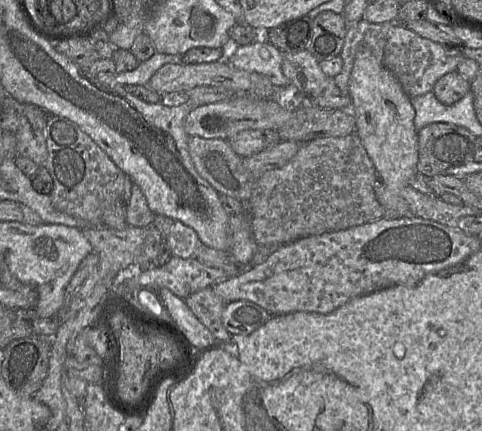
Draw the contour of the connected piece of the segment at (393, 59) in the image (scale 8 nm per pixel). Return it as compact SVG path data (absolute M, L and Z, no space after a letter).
M394 22L384 48L383 66L395 76L405 94L411 98L433 91L436 81L456 71L463 58L459 48L433 42L407 29L405 25Z

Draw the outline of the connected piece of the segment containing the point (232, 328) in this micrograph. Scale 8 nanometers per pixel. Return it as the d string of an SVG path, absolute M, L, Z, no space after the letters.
M248 300L228 302L222 312L223 325L231 335L249 335L271 317L267 310Z

